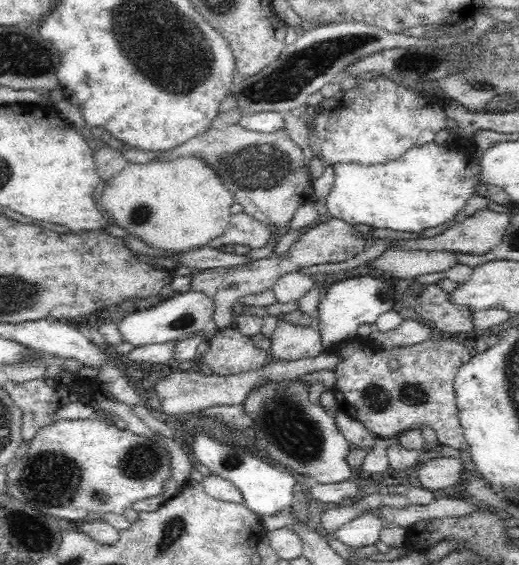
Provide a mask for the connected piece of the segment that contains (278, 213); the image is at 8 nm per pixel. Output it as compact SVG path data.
M238 124L215 125L181 146L159 153L151 161L172 161L189 155L199 157L211 166L223 185L233 193L234 202L241 204L243 211L267 227L283 228L297 208L311 199L313 189L308 160L303 156L303 149L284 129L262 134L245 130Z

